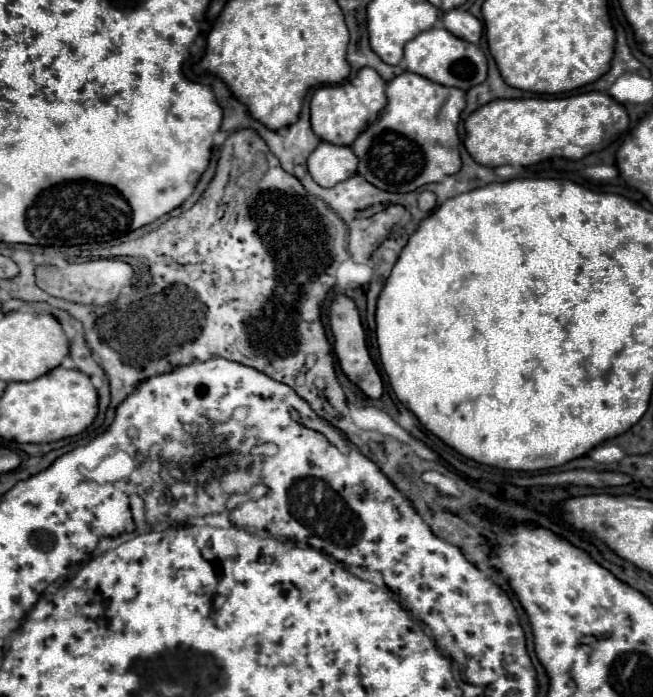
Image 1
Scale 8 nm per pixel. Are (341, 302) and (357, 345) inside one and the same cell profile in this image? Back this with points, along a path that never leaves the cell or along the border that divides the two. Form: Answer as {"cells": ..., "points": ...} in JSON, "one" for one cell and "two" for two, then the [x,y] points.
{"cells":"one","points":[[352,324]]}

